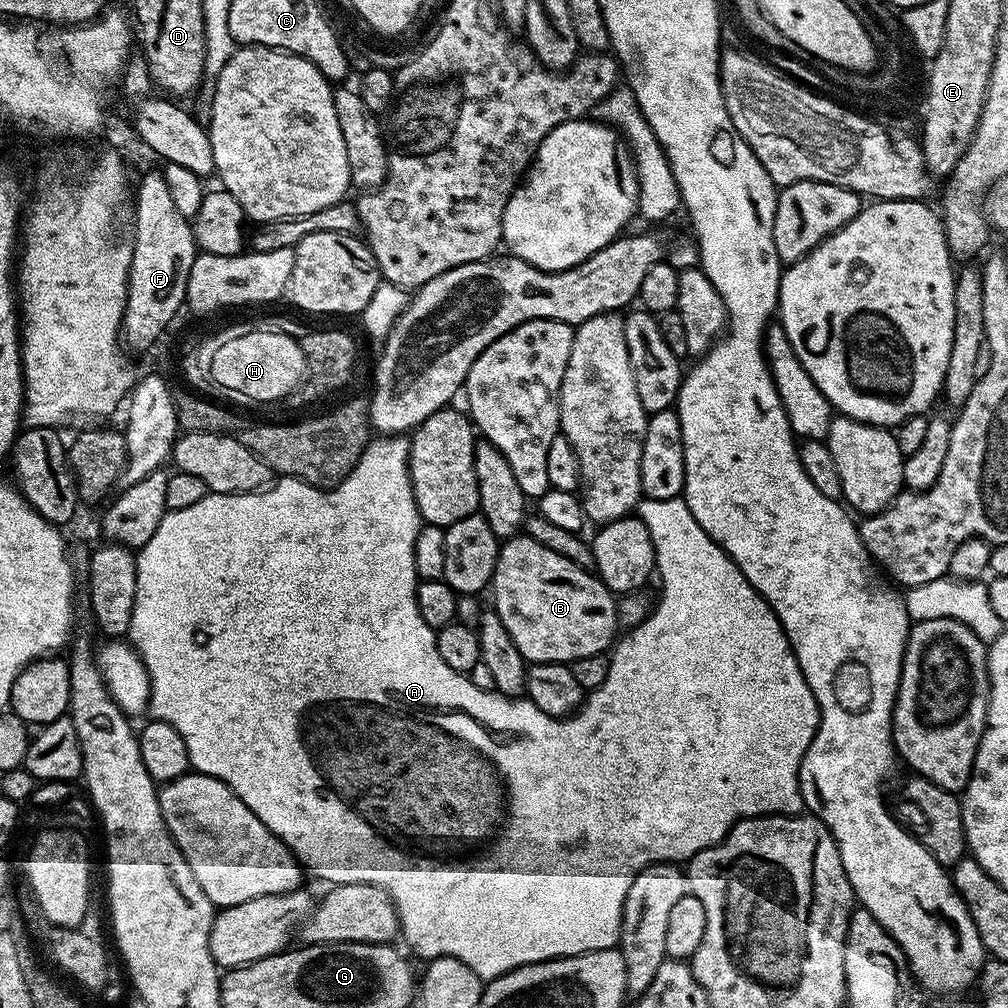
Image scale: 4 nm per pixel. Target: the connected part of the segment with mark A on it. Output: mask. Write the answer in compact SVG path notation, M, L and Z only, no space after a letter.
M388 434L376 439L369 442L362 458L358 458L354 470L337 488L315 488L306 482L295 480L292 476L286 476L277 479L271 486L259 492L235 492L234 494L214 492L204 496L202 502L194 502L194 506L186 506L186 510L167 511L164 513L162 522L158 522L158 530L154 530L154 538L150 538L150 542L146 542L143 548L139 549L136 557L138 590L134 598L134 614L130 618L127 639L142 658L148 671L148 681L152 687L152 692L148 696L148 712L151 719L170 722L170 726L174 726L174 730L178 730L178 734L182 734L186 742L189 765L199 775L213 776L222 781L292 851L293 856L307 871L309 868L318 879L328 880L329 885L373 884L386 890L386 894L390 894L390 898L396 904L402 940L404 938L418 955L424 956L425 961L439 956L458 958L458 962L466 962L466 966L470 966L474 974L478 974L481 980L487 982L518 966L543 960L557 960L559 956L577 956L583 952L617 947L620 943L620 923L622 906L626 902L626 890L630 890L630 882L634 882L634 878L642 869L649 868L651 864L691 860L694 854L698 854L704 848L713 848L719 844L739 820L749 820L751 816L799 816L805 811L798 774L802 766L802 758L820 725L820 708L816 705L814 694L798 666L795 654L792 653L788 635L780 625L774 610L767 600L763 600L756 593L754 586L750 586L742 570L738 570L735 562L718 547L710 538L710 534L706 534L706 530L698 526L698 518L690 514L690 506L684 499L644 498L636 505L635 515L639 516L646 530L650 530L650 538L656 547L656 572L664 579L664 585L660 588L660 601L657 602L656 608L654 604L641 624L625 631L615 641L610 652L610 670L606 674L606 682L602 682L602 686L591 689L586 699L571 716L561 718L542 714L542 710L538 710L538 706L534 706L534 702L527 698L513 698L501 696L497 691L478 690L478 686L474 686L474 682L465 673L450 670L450 666L442 662L442 654L438 654L436 645L437 629L426 626L426 622L422 622L422 614L418 614L416 601L418 577L414 566L414 542L420 533L422 521L408 473L409 441L400 434Z

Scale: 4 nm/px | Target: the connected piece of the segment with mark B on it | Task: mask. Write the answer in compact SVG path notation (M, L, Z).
M526 534L511 536L501 543L491 592L491 607L498 618L502 618L502 626L506 626L510 638L514 638L514 646L518 646L525 660L532 664L571 665L578 658L607 653L617 639L618 600L614 593L589 569L580 568L570 558L562 558L562 554L554 554L554 550L546 550L546 546L534 542L534 538Z

